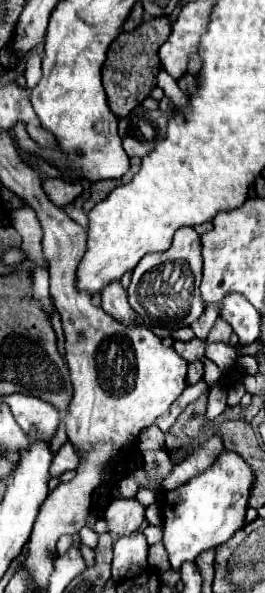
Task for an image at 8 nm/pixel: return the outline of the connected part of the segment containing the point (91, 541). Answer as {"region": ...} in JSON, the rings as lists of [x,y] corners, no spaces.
{"region":[[[83,527],[79,536],[84,545],[94,549],[97,546],[99,535],[88,527]]]}

